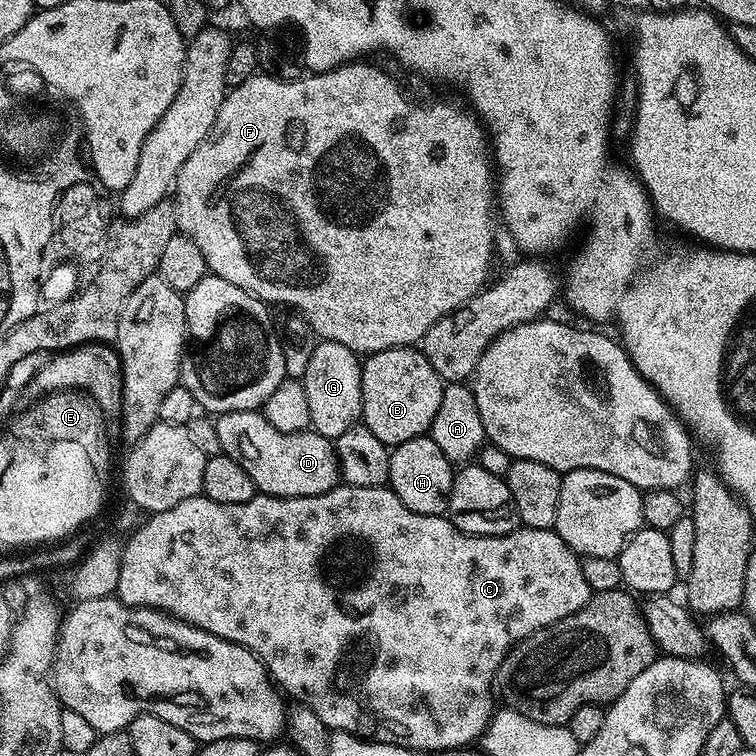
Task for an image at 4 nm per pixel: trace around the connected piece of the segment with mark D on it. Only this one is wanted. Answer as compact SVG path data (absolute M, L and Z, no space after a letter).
M259 411L222 412L215 417L218 442L223 455L234 458L254 482L257 493L265 496L317 496L326 494L341 483L340 464L336 461L333 441L311 430L283 432L274 426Z

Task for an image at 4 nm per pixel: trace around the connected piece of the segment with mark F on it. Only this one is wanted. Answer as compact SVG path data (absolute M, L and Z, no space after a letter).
M353 62L344 64L340 68L335 68L329 72L304 74L301 80L279 80L279 75L276 74L251 76L249 80L242 82L225 95L222 106L218 110L218 118L214 118L214 126L210 130L210 134L206 134L206 138L197 146L194 154L190 154L190 158L186 158L182 170L176 175L174 185L177 229L183 235L189 236L194 242L194 246L198 246L198 250L202 250L202 258L206 258L208 271L211 275L226 278L226 282L234 282L234 286L246 290L250 295L256 296L269 305L289 304L292 310L295 310L308 321L308 325L310 325L320 340L338 342L357 354L371 354L373 352L381 352L387 348L402 348L415 345L422 338L422 334L426 334L426 330L430 330L430 326L434 326L434 322L438 322L438 318L458 310L466 301L474 298L482 291L486 284L484 278L488 270L488 258L492 254L492 232L488 229L488 199L491 196L493 199L494 196L494 174L490 169L489 155L488 158L486 156L486 144L482 136L483 131L478 124L477 126L474 124L475 119L473 117L470 117L471 119L468 118L460 109L451 108L448 104L436 104L433 108L419 108L418 105L411 104L400 93L399 86L382 69L375 68L372 64L364 63L368 62Z

